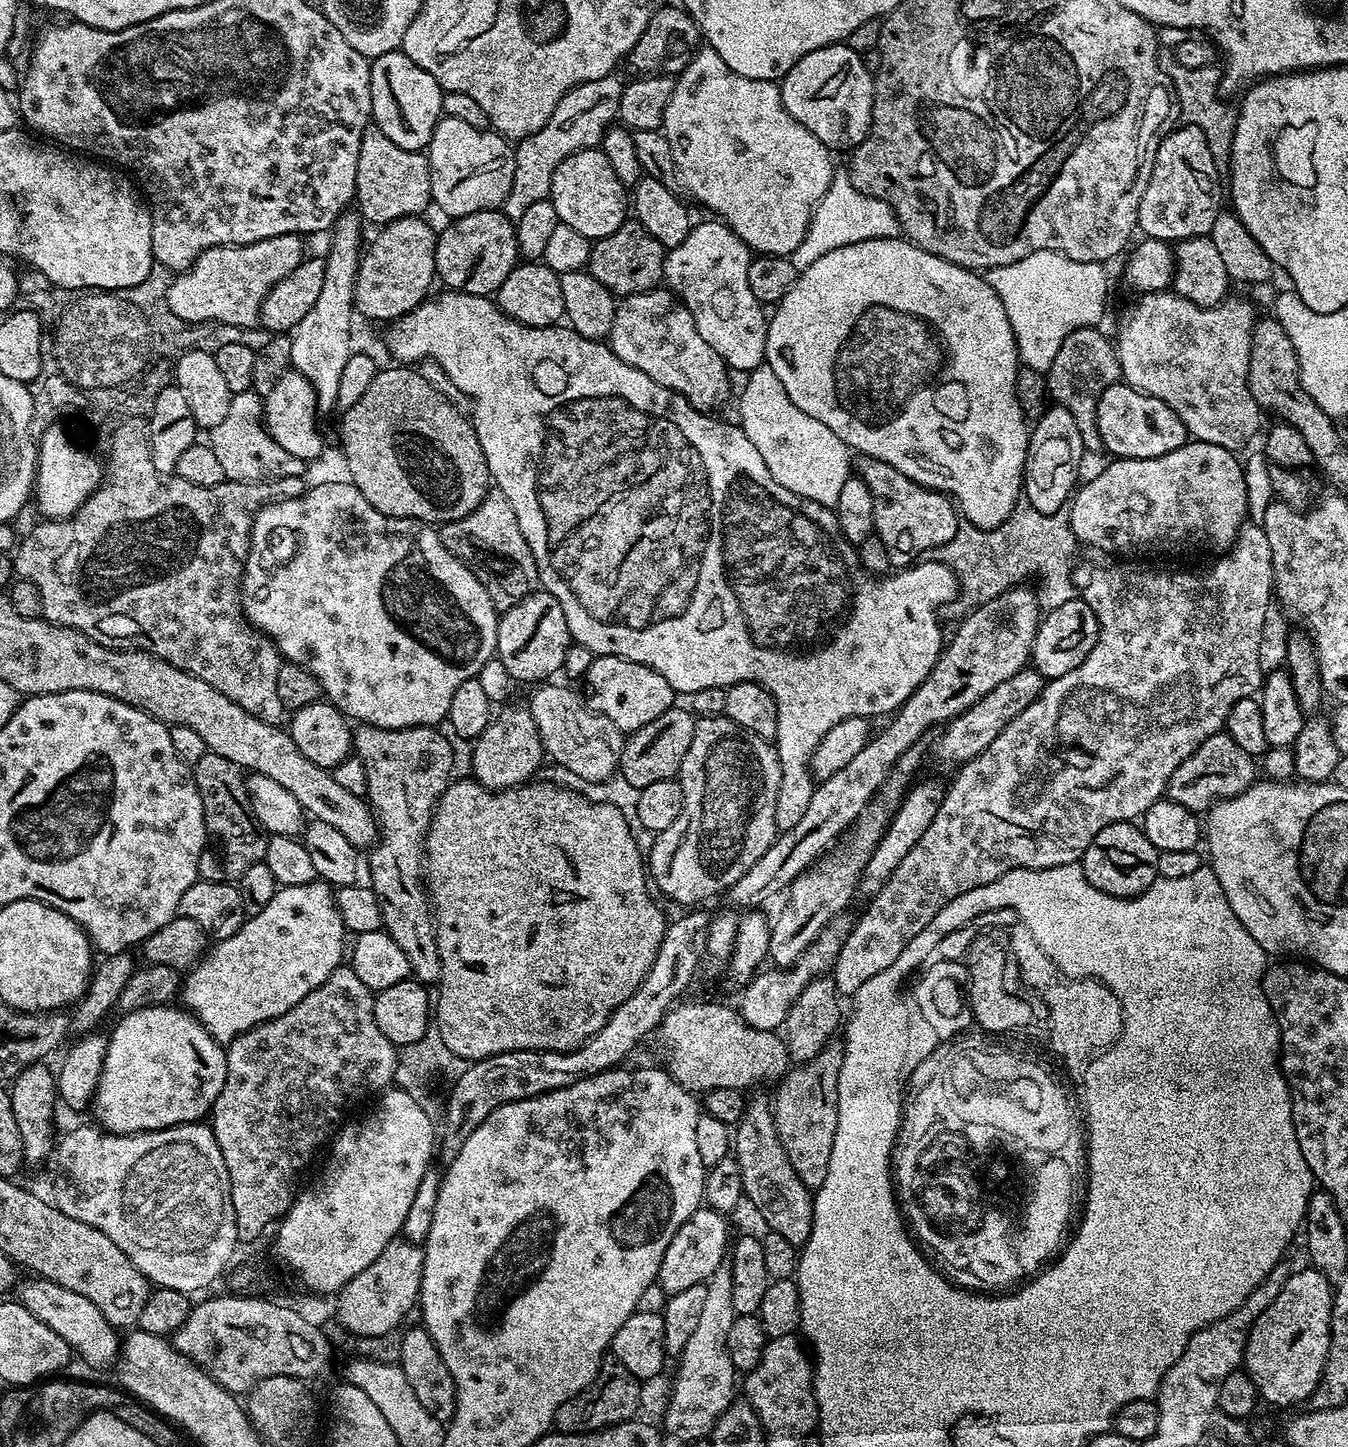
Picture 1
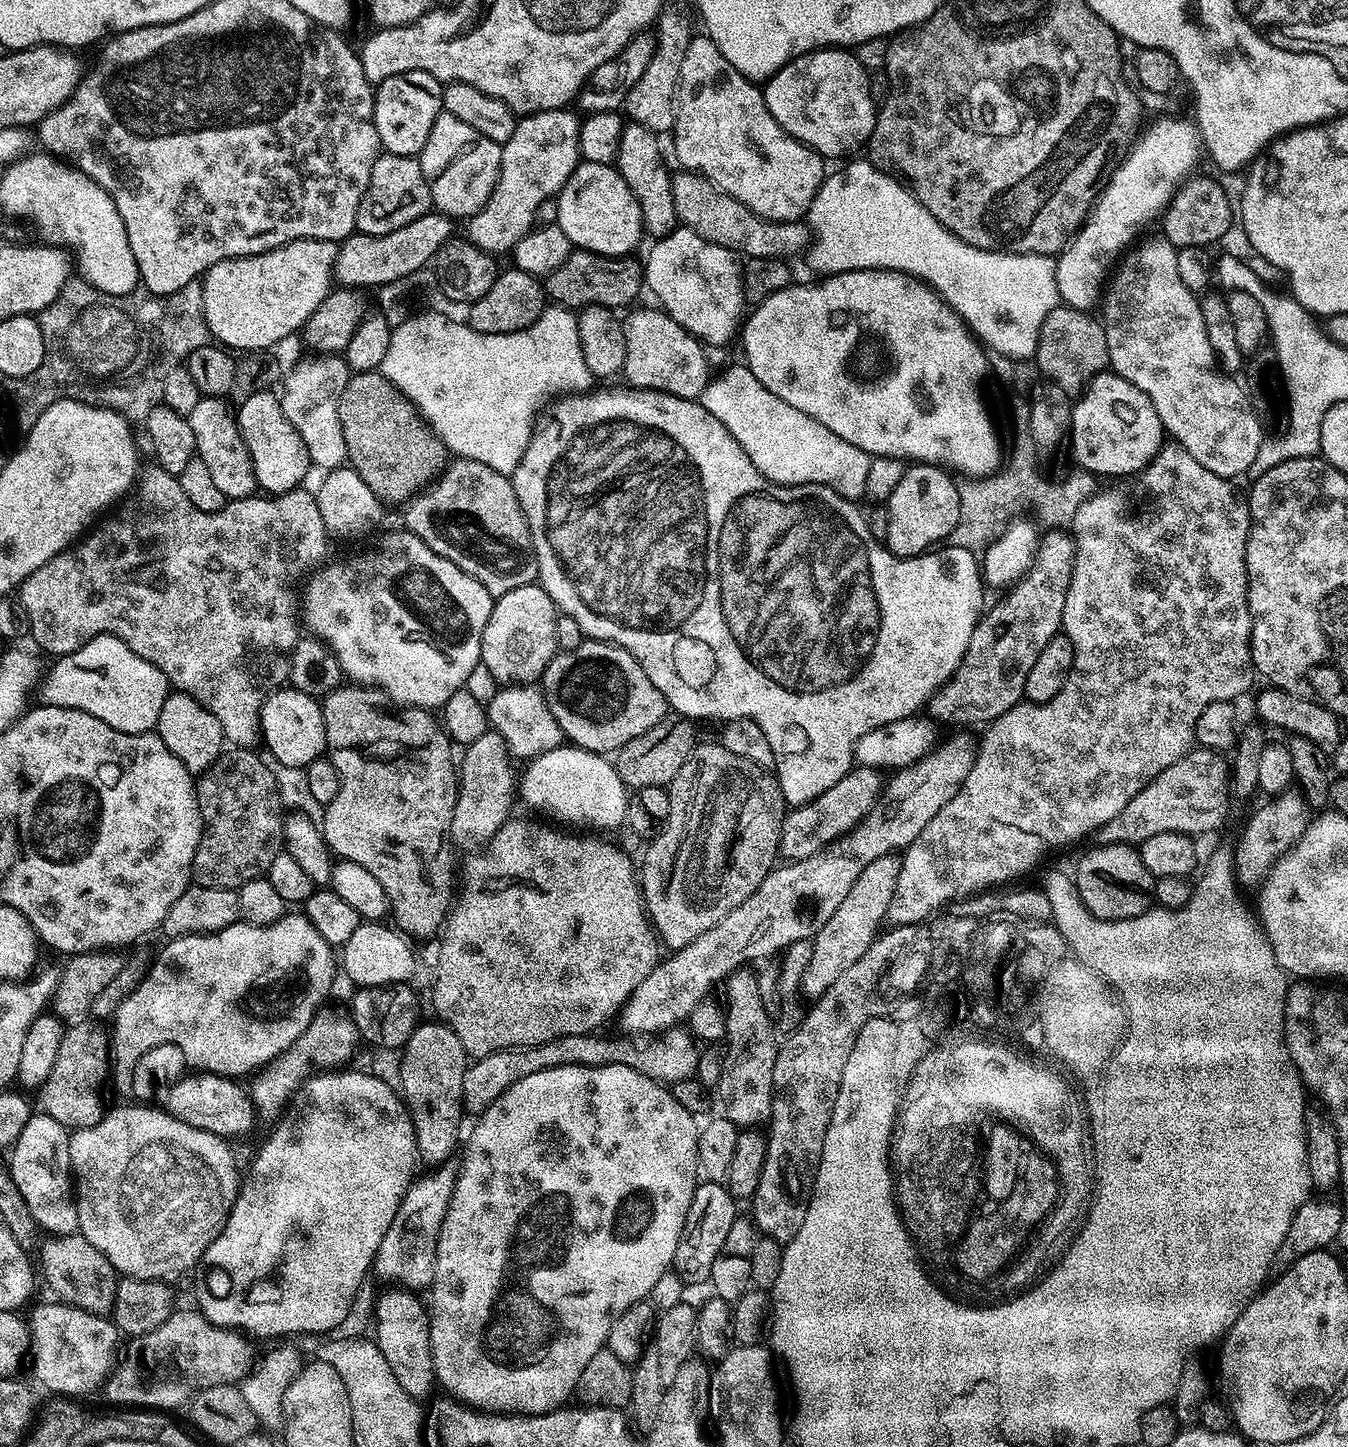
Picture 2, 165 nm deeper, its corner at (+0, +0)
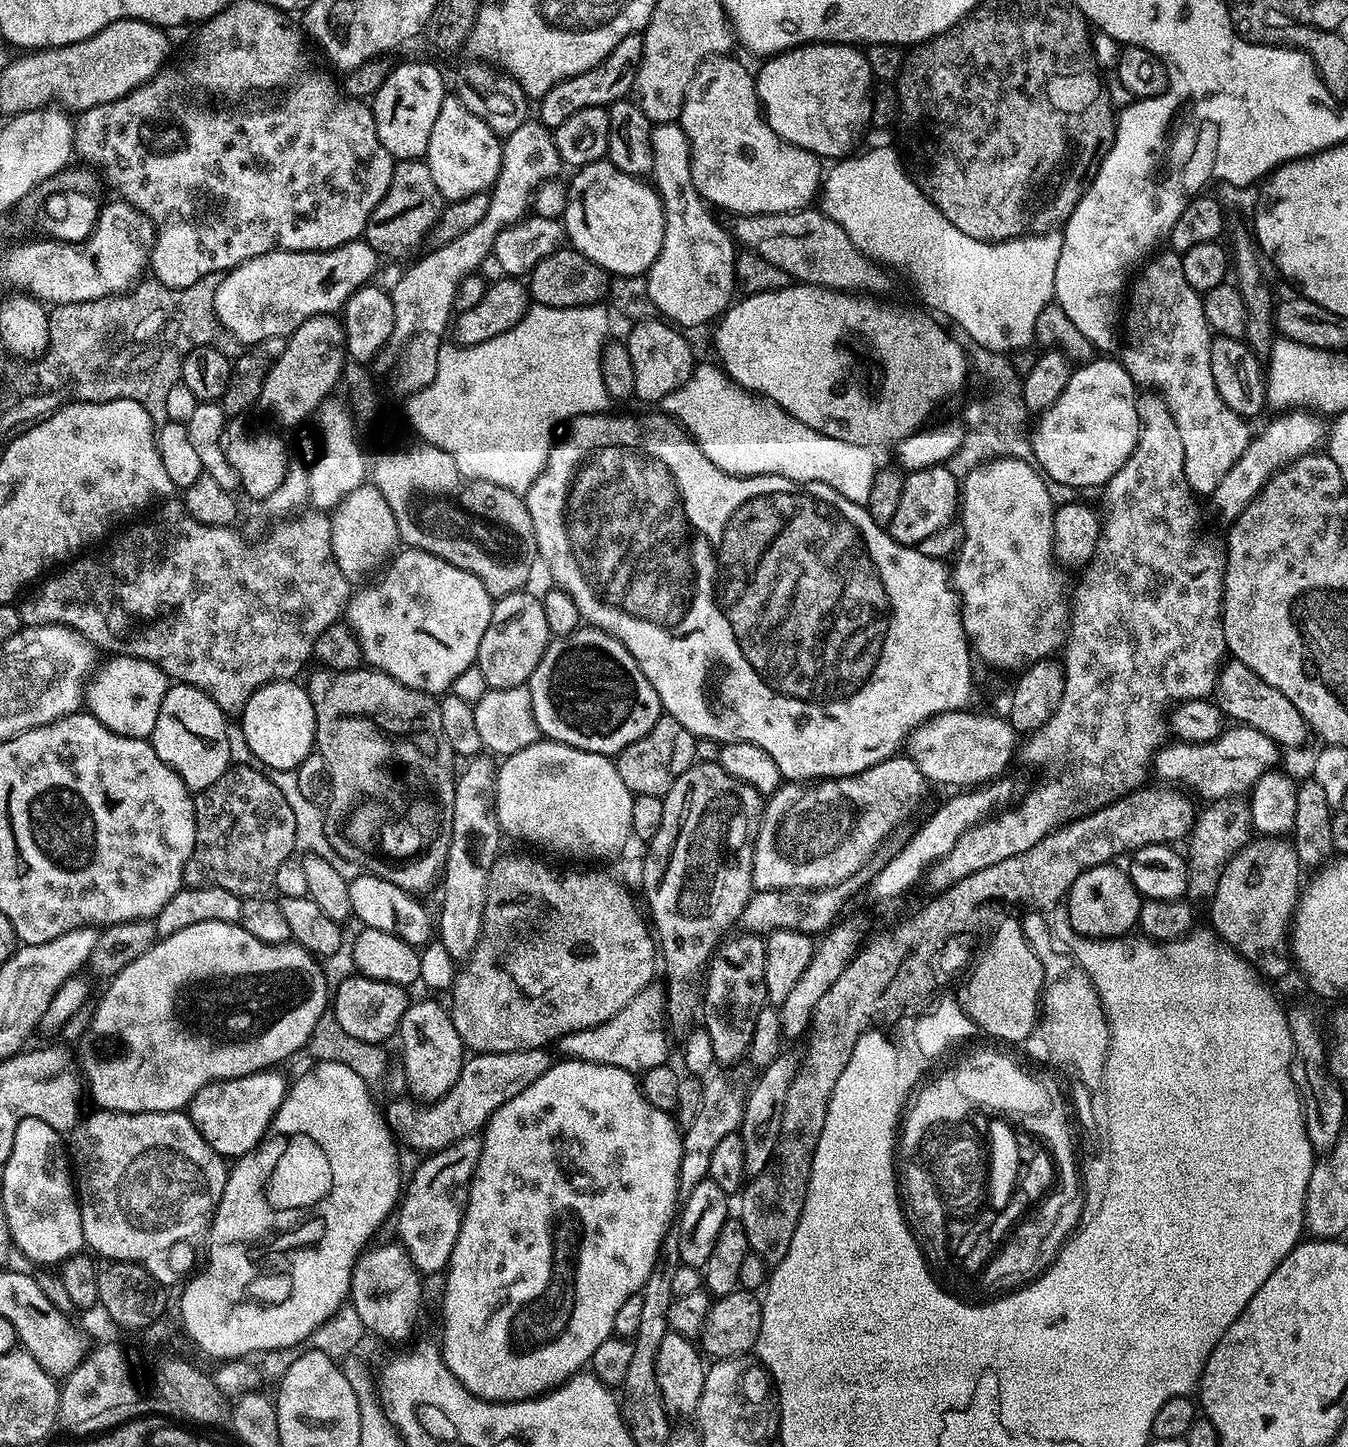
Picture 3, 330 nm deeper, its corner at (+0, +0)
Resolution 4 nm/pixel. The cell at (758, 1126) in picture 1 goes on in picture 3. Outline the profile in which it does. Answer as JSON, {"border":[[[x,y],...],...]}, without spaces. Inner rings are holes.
{"border":[[[747,930],[741,933],[741,936],[729,935],[721,939],[706,969],[702,1028],[708,1032],[714,1054],[720,1062],[743,1061],[747,1057],[750,1038],[754,1038],[754,1022],[758,1022],[758,1014],[768,1004],[764,940]]]}

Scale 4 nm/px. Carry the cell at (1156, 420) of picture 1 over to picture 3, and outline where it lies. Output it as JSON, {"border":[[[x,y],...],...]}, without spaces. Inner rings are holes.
{"border":[[[1089,359],[1073,371],[1070,382],[1066,382],[1066,390],[1058,394],[1058,402],[1054,402],[1039,413],[1037,420],[1040,421],[1037,424],[1035,421],[1034,431],[1030,436],[1032,456],[1039,471],[1053,485],[1061,484],[1064,488],[1096,488],[1099,484],[1100,487],[1107,485],[1108,480],[1114,478],[1118,470],[1122,470],[1126,458],[1130,458],[1130,454],[1136,448],[1140,429],[1136,409],[1138,385],[1119,359],[1096,359],[1100,360]]]}

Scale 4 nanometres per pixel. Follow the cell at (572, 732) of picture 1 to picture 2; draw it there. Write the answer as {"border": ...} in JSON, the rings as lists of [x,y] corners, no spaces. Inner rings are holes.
{"border":[[[501,687],[486,707],[489,725],[504,739],[513,757],[520,759],[521,756],[524,762],[528,762],[565,743],[566,737],[558,726],[558,718],[550,714],[550,706],[539,687]]]}

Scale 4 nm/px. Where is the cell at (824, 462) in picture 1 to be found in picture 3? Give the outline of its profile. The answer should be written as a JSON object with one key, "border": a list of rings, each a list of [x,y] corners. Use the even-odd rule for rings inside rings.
{"border":[[[697,363],[684,384],[659,400],[658,408],[695,440],[702,454],[706,454],[714,466],[732,476],[785,476],[799,484],[818,482],[830,486],[830,490],[838,490],[838,494],[842,494],[842,498],[850,498],[850,502],[868,503],[870,486],[874,486],[874,474],[878,467],[877,453],[873,449],[854,446],[850,442],[838,442],[838,438],[810,430],[810,426],[798,422],[772,401],[745,392],[739,385],[733,384],[714,364]]]}

